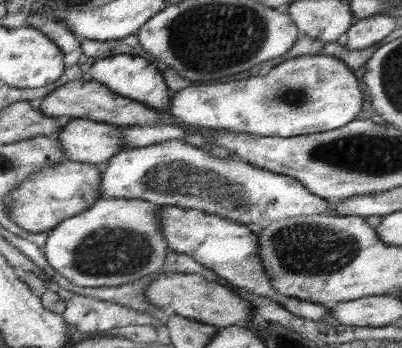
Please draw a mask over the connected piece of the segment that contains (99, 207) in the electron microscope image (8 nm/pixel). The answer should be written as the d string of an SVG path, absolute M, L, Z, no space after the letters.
M100 198L92 207L60 222L48 230L44 243L46 268L59 272L72 284L86 287L118 286L140 279L152 273L159 273L166 255L173 252L168 248L160 230L156 211L160 205L142 199Z

